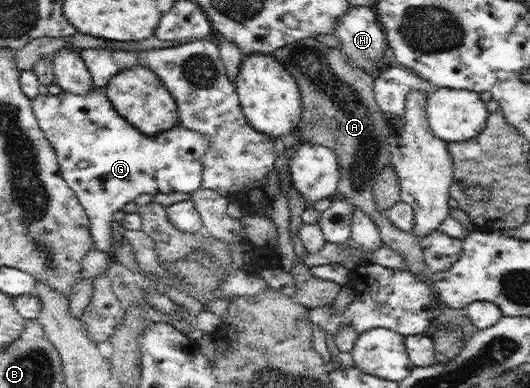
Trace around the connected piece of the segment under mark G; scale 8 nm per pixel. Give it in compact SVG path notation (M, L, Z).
M95 86L87 96L63 93L58 99L53 99L49 95L39 94L32 100L32 107L45 138L56 152L63 180L73 190L83 210L89 216L90 233L97 251L110 252L116 238L111 226L113 213L121 210L128 202L133 202L140 194L192 193L201 188L203 183L201 157L209 151L211 145L211 140L201 132L189 130L177 123L167 132L161 132L157 136L147 136L119 116L105 90Z

